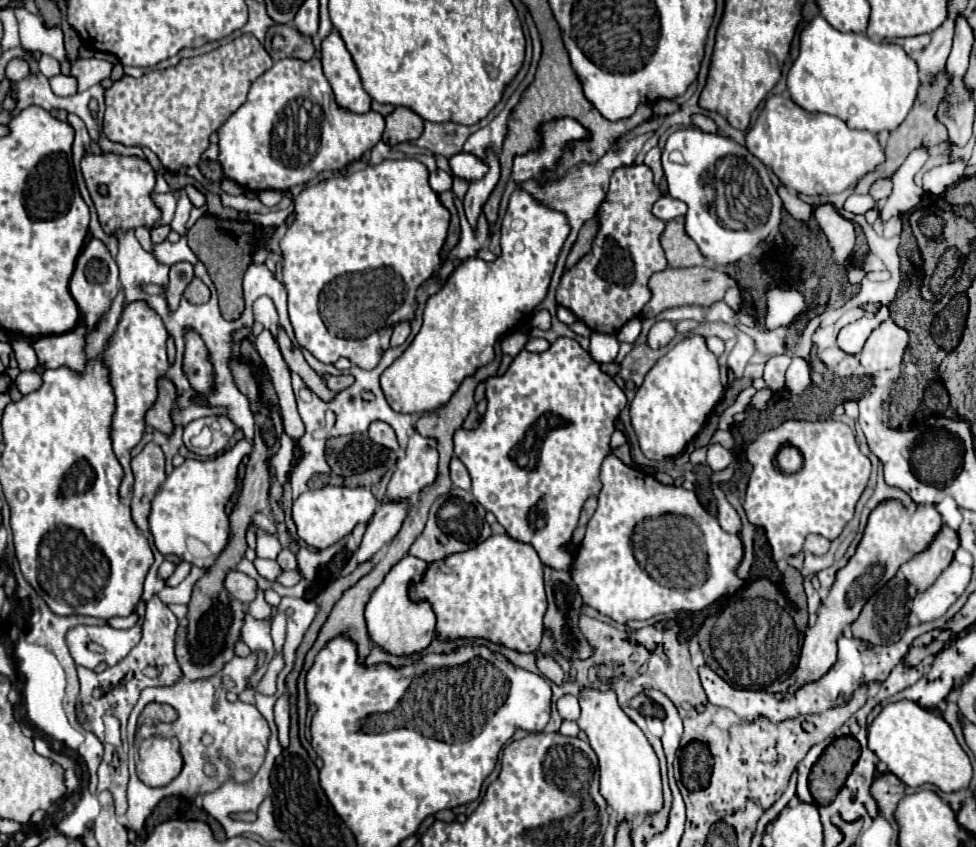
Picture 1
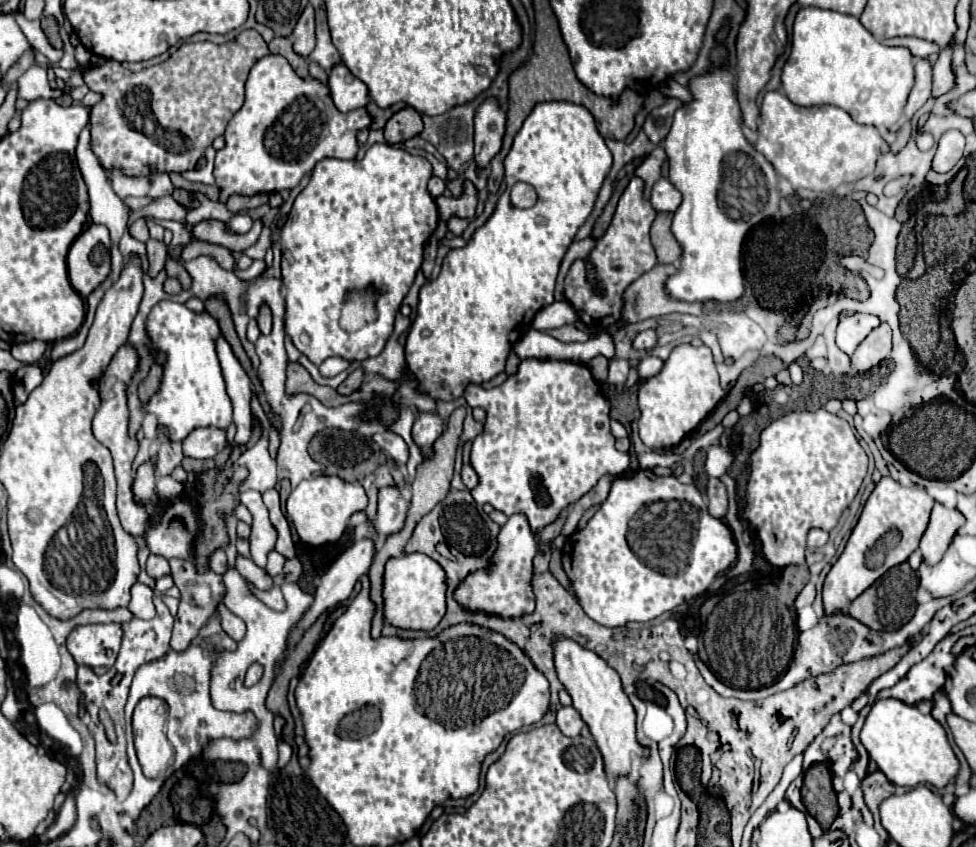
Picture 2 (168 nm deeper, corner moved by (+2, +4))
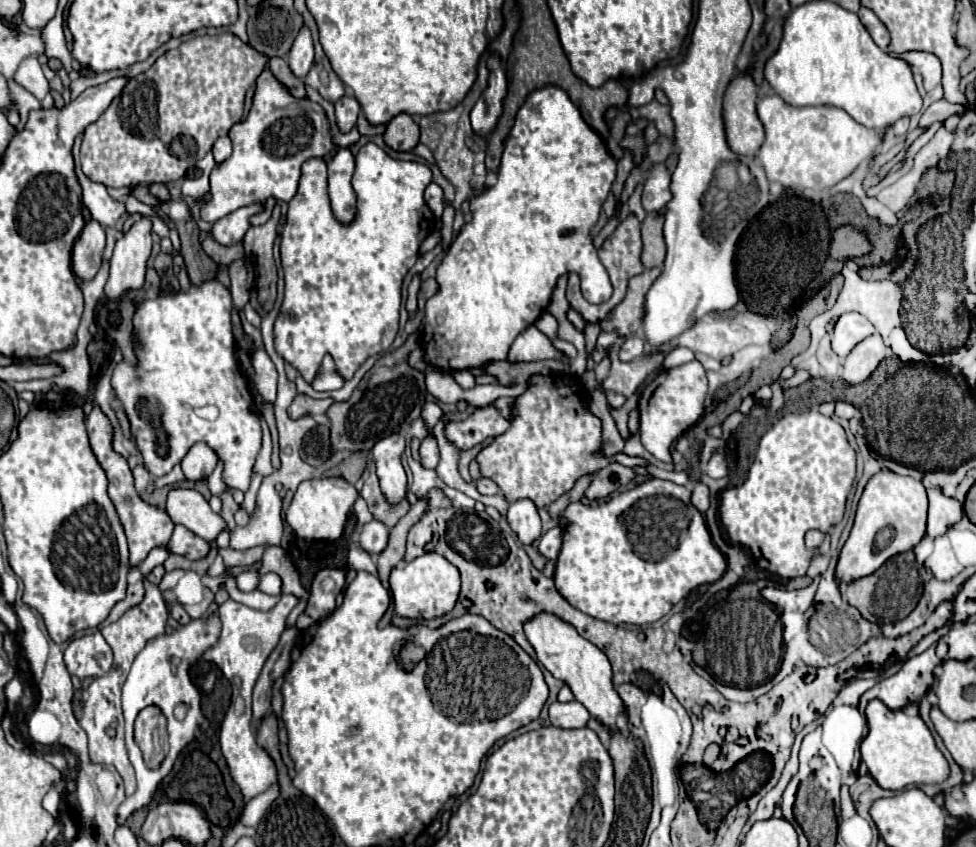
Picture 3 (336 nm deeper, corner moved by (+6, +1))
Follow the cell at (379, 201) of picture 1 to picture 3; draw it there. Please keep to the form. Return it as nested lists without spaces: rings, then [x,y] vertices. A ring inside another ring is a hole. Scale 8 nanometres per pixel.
[[[375,143],[361,147],[355,157],[355,173],[351,179],[357,195],[357,213],[351,223],[335,219],[328,193],[328,171],[323,159],[309,159],[303,165],[297,195],[289,201],[287,221],[281,231],[281,265],[285,291],[279,317],[275,321],[275,349],[291,363],[305,381],[313,381],[321,359],[329,353],[343,379],[351,379],[357,367],[371,355],[385,353],[399,329],[401,287],[407,271],[419,257],[421,241],[435,229],[435,215],[423,199],[425,187],[431,183],[431,169],[417,161],[391,159]]]

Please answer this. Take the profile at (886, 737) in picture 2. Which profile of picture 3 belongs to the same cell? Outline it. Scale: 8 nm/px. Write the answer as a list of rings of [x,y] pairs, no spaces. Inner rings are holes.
[[[871,701],[865,709],[869,733],[861,741],[861,757],[869,767],[871,777],[891,791],[901,791],[909,785],[937,785],[949,777],[949,763],[937,749],[935,739],[921,717],[907,717],[901,709],[893,711],[881,701]]]

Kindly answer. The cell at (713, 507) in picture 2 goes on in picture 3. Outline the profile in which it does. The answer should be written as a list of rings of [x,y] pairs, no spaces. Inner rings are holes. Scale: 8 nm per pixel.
[[[697,483],[695,485],[695,489],[693,489],[693,495],[691,495],[691,501],[693,501],[693,505],[701,511],[701,513],[705,513],[707,509],[709,509],[709,487],[705,485],[705,483]]]

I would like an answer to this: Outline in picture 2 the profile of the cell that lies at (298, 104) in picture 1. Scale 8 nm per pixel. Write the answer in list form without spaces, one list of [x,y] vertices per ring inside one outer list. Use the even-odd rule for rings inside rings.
[[[265,56],[261,58],[247,80],[245,86],[245,104],[231,118],[225,130],[225,148],[215,156],[215,184],[219,186],[219,202],[227,202],[229,196],[255,196],[255,194],[271,194],[281,190],[293,190],[305,174],[313,170],[313,166],[323,158],[337,160],[353,160],[357,156],[357,130],[369,128],[371,116],[365,108],[353,112],[339,112],[329,96],[329,88],[319,80],[303,80],[295,74],[295,70],[281,56]]]

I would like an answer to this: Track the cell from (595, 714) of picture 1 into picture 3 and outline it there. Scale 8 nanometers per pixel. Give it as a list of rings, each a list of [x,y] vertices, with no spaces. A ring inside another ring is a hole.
[[[539,613],[533,621],[525,623],[525,635],[527,635],[527,641],[533,645],[537,659],[543,663],[543,667],[573,691],[573,697],[591,713],[595,721],[609,727],[611,733],[617,733],[619,727],[615,721],[619,715],[627,719],[627,709],[611,681],[613,673],[611,673],[611,663],[607,655],[593,643],[585,641],[573,629],[573,625],[549,613]]]

